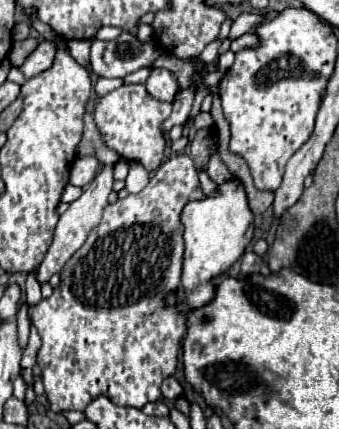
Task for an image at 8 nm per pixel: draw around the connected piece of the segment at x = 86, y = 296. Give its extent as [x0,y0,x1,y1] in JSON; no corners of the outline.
[30,155,204,413]

